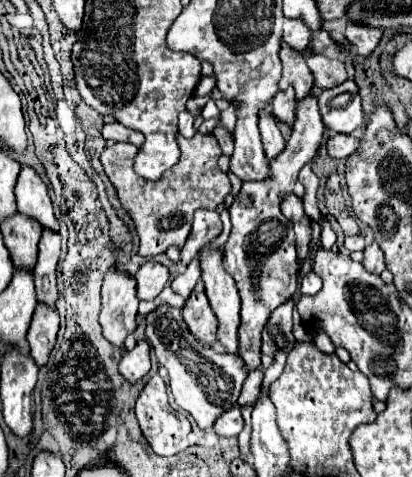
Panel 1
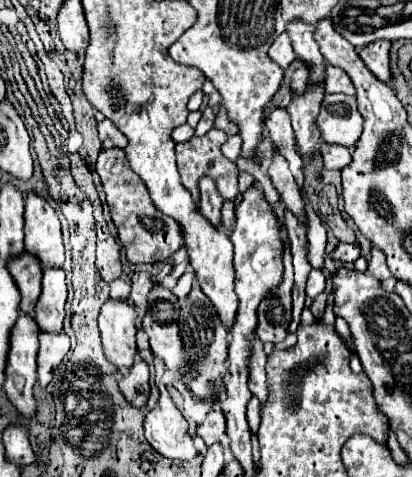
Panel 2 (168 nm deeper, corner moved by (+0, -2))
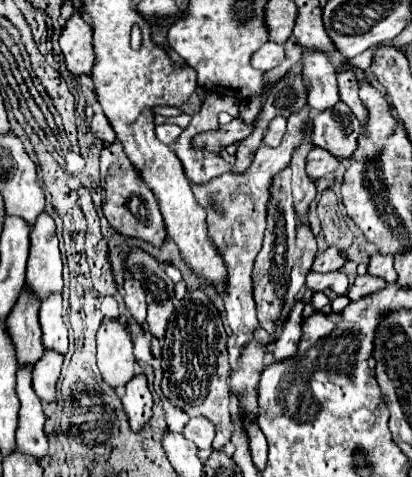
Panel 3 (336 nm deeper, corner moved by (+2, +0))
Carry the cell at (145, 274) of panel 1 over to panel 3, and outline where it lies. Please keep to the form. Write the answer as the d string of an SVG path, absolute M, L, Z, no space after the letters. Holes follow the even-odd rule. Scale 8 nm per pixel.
M128 278L122 286L122 296L124 296L128 312L134 316L134 320L140 326L144 326L144 322L146 322L146 298L144 298L144 290L142 290L140 282L134 278Z

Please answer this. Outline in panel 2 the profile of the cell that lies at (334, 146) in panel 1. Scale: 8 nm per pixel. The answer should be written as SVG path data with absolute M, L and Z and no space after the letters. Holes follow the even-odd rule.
M322 144L322 158L324 168L328 170L342 170L352 160L350 150L346 146L334 146L334 144Z

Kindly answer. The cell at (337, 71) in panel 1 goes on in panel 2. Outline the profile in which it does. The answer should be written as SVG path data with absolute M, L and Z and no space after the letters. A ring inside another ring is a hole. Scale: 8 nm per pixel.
M326 64L326 82L324 82L326 92L344 92L344 94L354 94L354 84L350 82L348 74L344 74L340 68L334 68Z

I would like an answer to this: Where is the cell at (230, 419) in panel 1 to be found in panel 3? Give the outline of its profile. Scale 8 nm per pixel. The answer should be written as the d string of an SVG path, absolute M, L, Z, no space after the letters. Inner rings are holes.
M192 418L192 420L188 420L188 424L184 428L184 436L188 440L192 440L198 446L198 450L208 450L214 440L212 422L206 418Z

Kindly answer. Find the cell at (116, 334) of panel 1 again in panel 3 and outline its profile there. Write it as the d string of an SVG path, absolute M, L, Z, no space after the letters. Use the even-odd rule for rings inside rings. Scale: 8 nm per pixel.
M118 320L102 322L98 330L98 368L110 388L126 386L132 380L136 360L132 354L132 340L126 326Z

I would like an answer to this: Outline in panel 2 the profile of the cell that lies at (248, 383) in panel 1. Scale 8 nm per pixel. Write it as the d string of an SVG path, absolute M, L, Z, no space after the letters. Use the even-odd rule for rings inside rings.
M252 396L250 402L248 402L246 420L248 420L248 424L250 424L250 430L256 434L256 432L258 432L258 426L260 426L260 402L258 402L256 396Z

